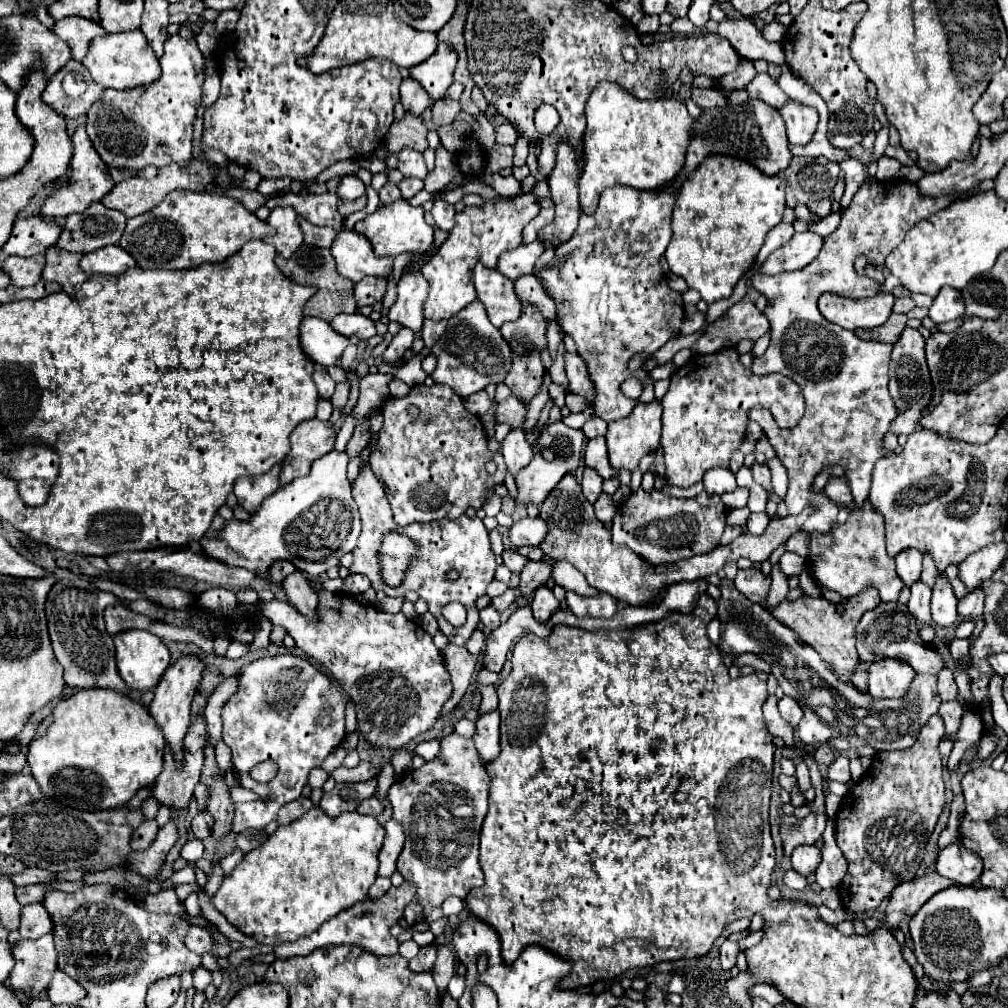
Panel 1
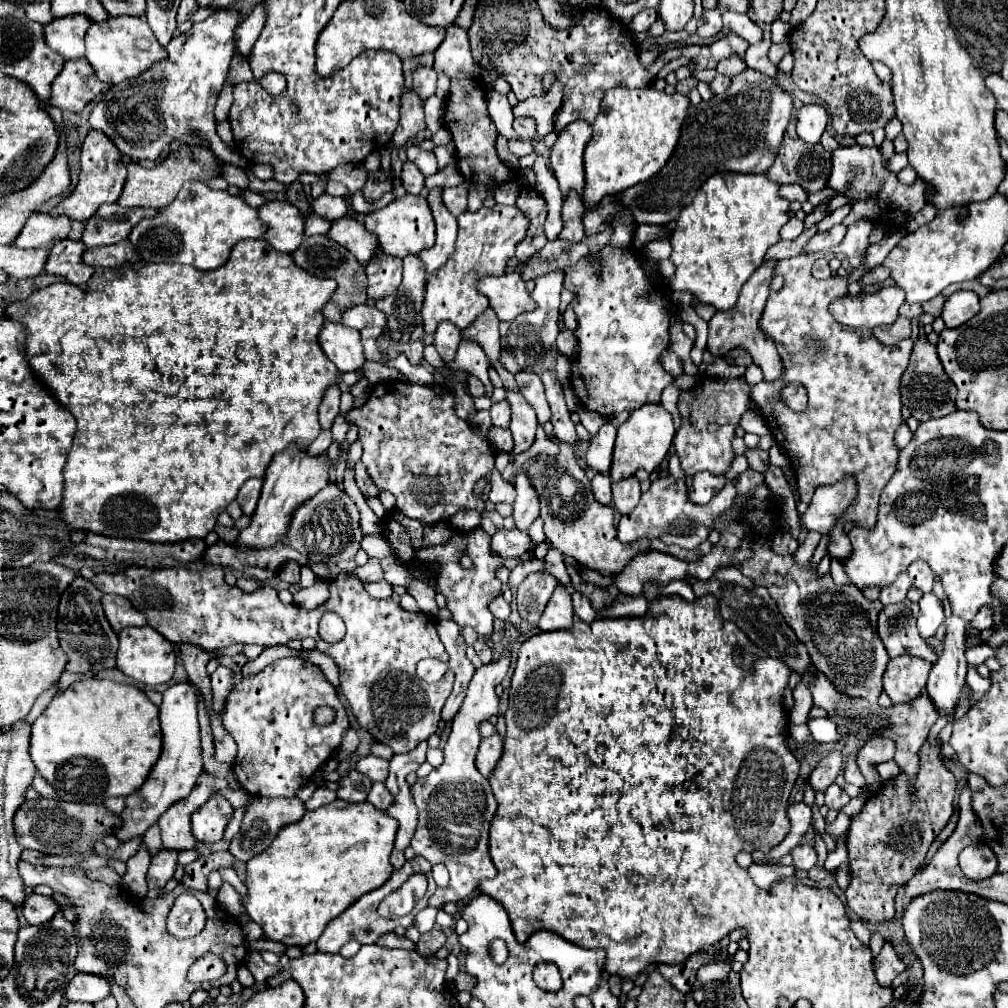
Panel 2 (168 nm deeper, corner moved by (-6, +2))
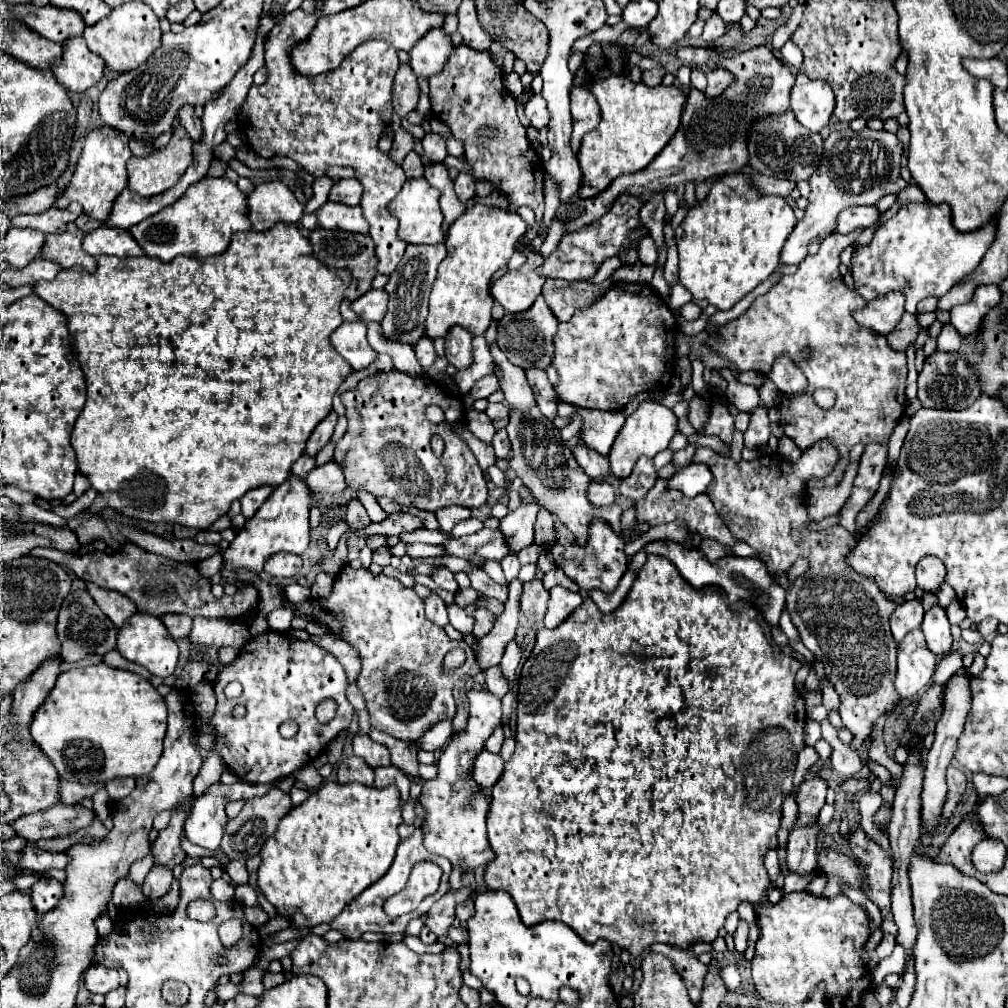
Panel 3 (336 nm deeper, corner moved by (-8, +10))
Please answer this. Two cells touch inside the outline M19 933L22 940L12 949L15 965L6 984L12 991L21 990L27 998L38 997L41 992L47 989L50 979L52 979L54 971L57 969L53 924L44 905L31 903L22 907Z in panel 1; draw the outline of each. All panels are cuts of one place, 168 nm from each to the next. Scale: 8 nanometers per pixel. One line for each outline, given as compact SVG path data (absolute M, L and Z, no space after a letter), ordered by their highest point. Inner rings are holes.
M31 903L22 907L19 933L22 939L32 941L53 932L50 915L41 903Z
M53 932L32 941L22 939L12 949L12 956L15 965L6 984L12 991L21 990L27 998L38 997L57 969Z

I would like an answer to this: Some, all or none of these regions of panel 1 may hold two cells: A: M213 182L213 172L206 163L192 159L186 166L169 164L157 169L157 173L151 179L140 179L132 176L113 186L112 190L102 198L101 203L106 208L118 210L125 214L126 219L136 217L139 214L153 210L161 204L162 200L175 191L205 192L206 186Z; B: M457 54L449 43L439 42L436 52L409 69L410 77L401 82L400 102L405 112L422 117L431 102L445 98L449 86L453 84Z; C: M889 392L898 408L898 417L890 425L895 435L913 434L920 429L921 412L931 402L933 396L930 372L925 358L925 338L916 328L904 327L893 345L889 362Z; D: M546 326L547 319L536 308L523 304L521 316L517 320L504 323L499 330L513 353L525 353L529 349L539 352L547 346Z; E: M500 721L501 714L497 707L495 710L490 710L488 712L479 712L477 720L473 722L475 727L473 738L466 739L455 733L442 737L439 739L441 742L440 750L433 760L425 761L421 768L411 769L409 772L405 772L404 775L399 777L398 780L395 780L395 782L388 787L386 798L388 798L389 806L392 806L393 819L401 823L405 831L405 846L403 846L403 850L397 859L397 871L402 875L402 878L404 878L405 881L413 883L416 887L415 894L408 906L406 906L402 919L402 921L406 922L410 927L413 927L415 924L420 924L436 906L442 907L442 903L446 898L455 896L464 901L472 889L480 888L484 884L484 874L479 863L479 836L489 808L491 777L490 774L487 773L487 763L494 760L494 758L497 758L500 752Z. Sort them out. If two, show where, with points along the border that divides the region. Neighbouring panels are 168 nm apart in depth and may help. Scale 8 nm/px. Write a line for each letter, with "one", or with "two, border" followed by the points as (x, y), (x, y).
A: one
B: two, border (409, 77), (425, 91), (432, 101)
C: one
D: one
E: two, border (471, 739), (478, 755), (486, 763)

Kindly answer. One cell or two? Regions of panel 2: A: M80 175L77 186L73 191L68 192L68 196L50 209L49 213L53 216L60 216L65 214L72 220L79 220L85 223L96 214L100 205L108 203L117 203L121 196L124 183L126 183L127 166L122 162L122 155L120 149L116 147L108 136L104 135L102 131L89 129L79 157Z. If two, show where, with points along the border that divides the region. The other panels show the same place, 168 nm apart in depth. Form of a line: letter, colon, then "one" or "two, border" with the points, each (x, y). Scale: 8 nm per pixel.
A: one

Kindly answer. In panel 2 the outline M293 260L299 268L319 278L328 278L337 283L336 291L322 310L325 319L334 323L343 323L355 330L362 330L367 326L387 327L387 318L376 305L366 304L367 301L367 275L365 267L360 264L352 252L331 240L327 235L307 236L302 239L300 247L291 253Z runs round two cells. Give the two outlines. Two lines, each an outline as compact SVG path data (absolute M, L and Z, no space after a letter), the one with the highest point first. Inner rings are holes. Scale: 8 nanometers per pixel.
M327 235L307 236L302 239L300 247L291 253L299 268L319 278L328 278L337 283L336 291L322 310L325 319L334 323L342 323L345 310L353 306L365 304L367 301L367 275L365 267L360 264L352 252L331 240Z
M365 303L345 310L344 315L342 315L342 323L359 331L367 326L379 326L385 329L387 327L387 318L376 305Z

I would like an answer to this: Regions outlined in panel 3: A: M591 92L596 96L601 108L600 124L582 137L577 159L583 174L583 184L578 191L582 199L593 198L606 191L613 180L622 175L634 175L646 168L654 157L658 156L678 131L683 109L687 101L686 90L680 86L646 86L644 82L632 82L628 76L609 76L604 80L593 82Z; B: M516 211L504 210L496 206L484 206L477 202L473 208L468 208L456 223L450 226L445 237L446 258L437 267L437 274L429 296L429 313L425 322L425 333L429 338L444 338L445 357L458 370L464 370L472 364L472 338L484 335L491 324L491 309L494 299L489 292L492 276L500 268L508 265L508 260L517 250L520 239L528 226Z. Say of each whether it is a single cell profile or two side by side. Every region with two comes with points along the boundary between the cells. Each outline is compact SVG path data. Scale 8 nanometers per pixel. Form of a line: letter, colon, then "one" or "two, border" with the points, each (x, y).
A: one
B: two, border (473, 335), (465, 327), (456, 324), (443, 337)

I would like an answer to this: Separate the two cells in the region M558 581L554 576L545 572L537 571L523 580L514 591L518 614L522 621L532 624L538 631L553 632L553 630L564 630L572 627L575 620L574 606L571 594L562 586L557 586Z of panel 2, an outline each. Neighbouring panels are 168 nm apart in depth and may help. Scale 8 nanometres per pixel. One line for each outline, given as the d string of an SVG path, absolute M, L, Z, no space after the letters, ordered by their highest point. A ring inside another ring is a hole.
M537 571L523 580L514 591L518 614L522 621L536 627L537 623L556 589L558 581L554 576Z
M557 586L535 627L536 630L553 632L553 630L572 627L575 620L574 606L572 605L571 594L562 586Z

